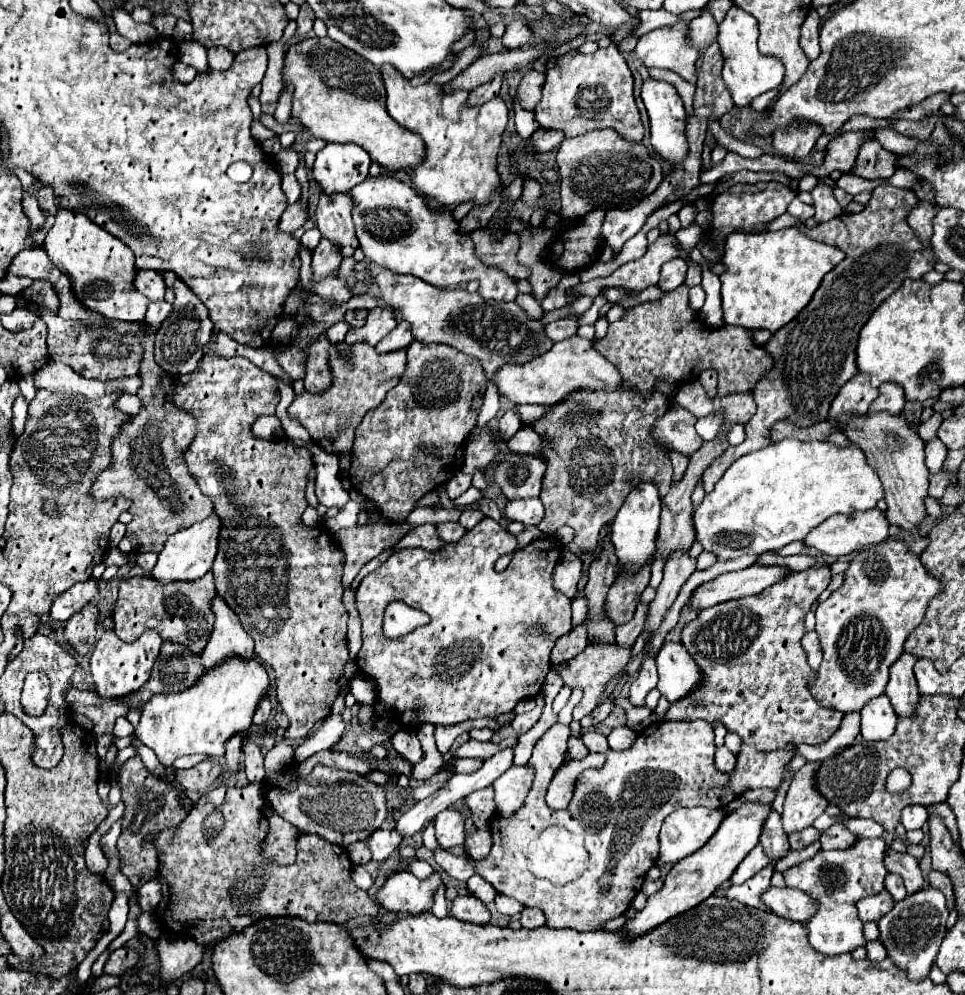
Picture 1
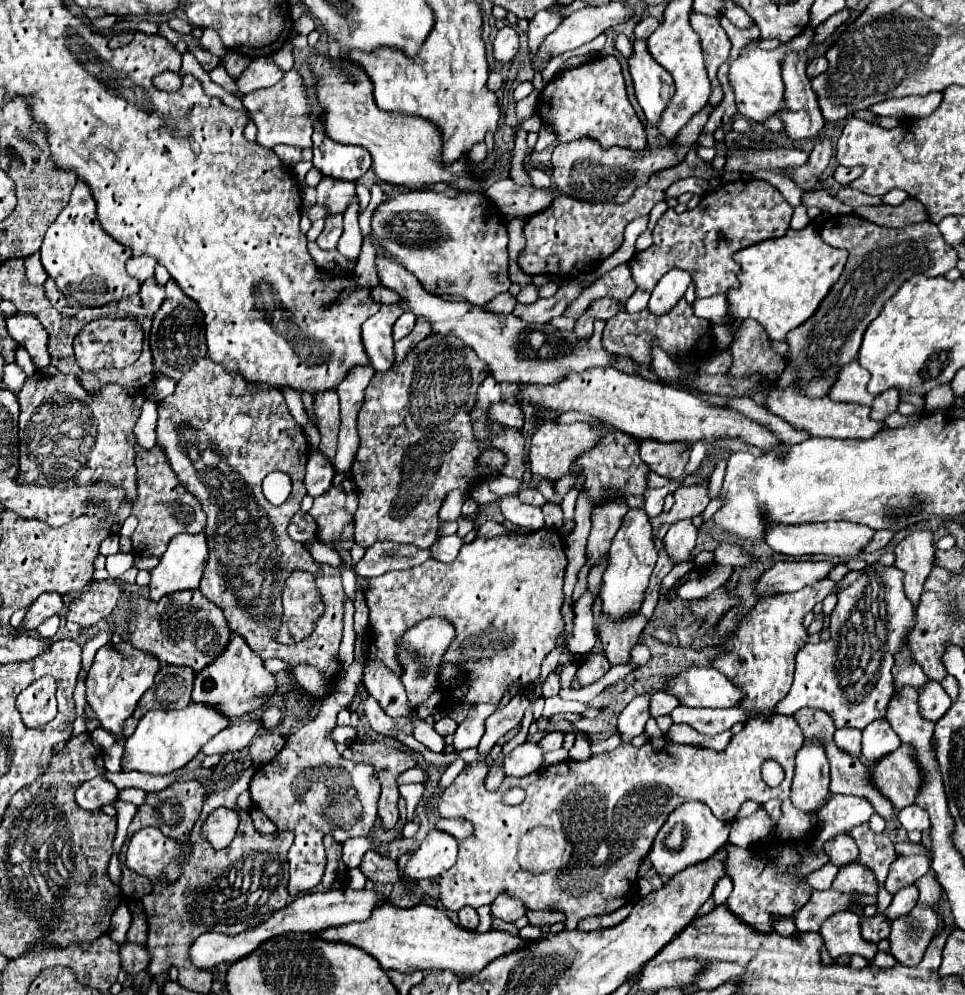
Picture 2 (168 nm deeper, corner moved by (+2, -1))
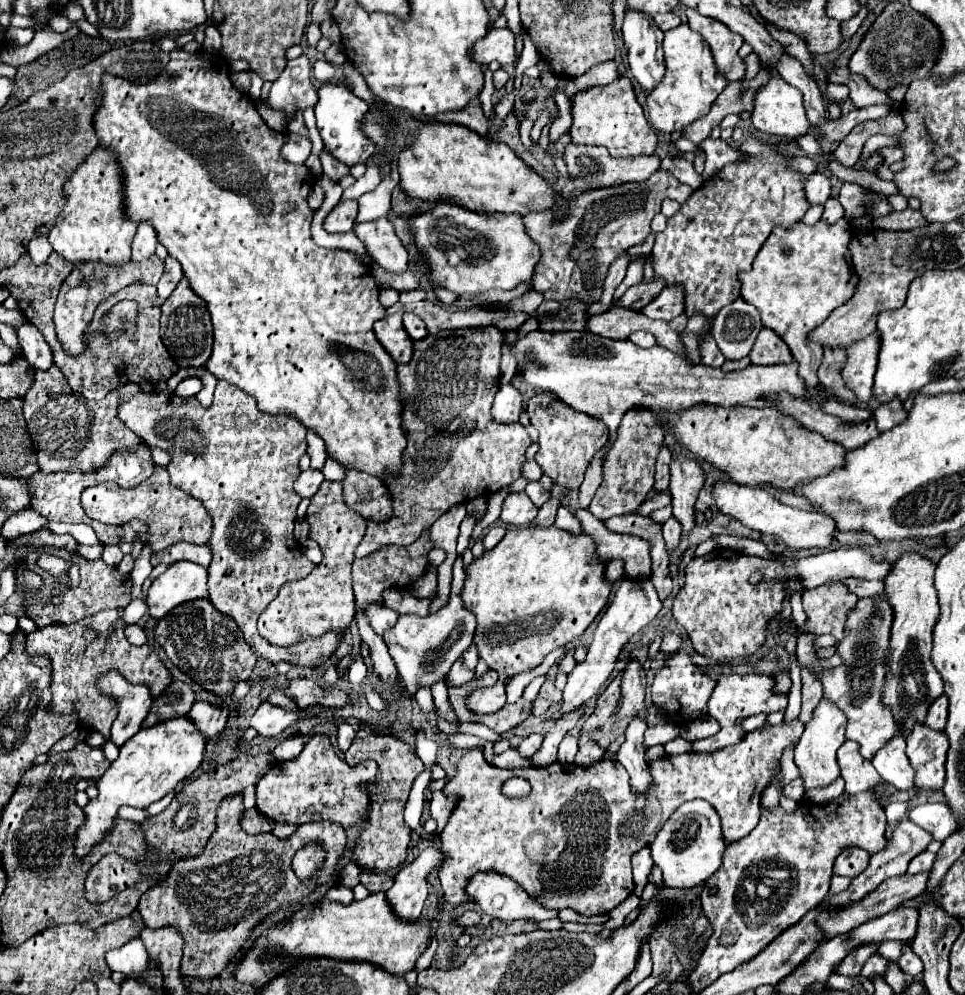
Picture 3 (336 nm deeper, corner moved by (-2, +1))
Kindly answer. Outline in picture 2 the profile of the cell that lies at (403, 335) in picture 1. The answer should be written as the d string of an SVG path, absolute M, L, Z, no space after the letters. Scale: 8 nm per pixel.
M406 311L406 313L394 323L394 339L398 341L398 339L406 337L406 335L414 329L414 321L416 321L416 315L410 313L410 311Z

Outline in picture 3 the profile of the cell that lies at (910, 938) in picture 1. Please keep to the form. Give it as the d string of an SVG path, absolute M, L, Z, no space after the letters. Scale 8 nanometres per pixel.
M904 943L902 955L900 955L900 959L898 959L898 965L900 965L900 969L902 969L906 975L910 975L912 979L922 973L922 961L920 961L918 955L912 951L910 943Z

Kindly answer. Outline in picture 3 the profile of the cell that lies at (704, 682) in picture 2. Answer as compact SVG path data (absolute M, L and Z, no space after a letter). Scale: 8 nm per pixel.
M720 675L718 683L714 687L712 697L708 699L708 715L712 715L718 723L720 723L720 731L714 736L692 742L692 751L700 751L700 753L708 753L708 751L716 751L722 749L726 745L734 745L744 737L744 731L736 725L738 719L742 719L744 715L756 715L756 713L772 713L772 711L780 711L786 709L786 695L774 695L772 693L772 685L774 681L768 675Z

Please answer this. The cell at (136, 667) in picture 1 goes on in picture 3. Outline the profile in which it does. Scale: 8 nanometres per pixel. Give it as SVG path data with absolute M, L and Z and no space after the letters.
M114 669L100 675L96 679L96 687L102 689L104 695L110 695L118 705L118 717L112 723L110 741L114 741L120 747L132 735L136 735L144 717L148 715L152 705L150 687L142 683L140 685L130 683L122 673Z

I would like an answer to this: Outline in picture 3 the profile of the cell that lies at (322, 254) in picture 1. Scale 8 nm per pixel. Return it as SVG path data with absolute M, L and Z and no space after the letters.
M356 201L338 203L332 209L332 213L324 219L324 229L328 233L346 233L346 231L352 231L354 221L356 221L356 213L358 213L358 203Z

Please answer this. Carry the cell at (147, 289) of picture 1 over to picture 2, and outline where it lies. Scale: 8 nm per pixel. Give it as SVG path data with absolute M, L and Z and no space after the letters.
M140 255L140 257L130 257L126 261L126 269L130 275L138 277L140 281L146 281L148 277L154 275L154 267L156 267L156 259L150 255Z

